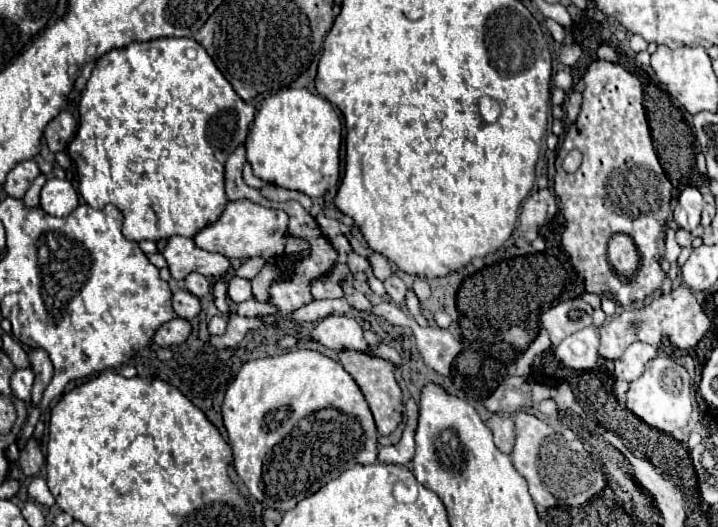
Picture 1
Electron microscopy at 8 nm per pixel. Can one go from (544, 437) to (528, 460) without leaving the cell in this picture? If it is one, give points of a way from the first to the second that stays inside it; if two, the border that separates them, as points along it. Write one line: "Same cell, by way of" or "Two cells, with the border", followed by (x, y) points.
Same cell, by way of (535, 446)

